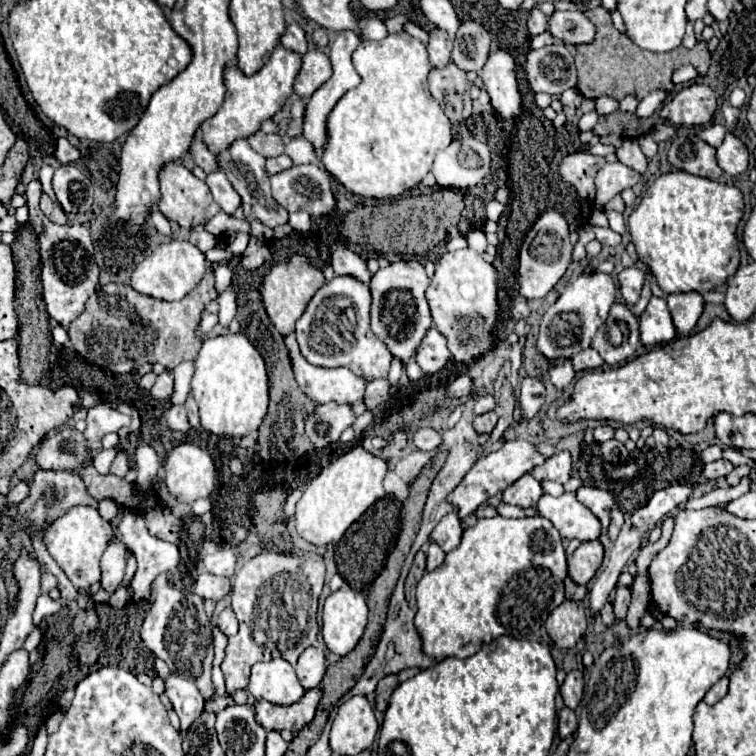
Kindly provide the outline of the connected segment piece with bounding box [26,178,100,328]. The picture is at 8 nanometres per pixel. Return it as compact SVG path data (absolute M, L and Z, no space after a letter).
M32 180L26 188L28 208L30 208L30 222L38 234L40 242L40 256L42 256L42 296L46 302L46 310L50 318L54 318L60 326L68 328L72 320L76 320L84 312L86 300L96 292L98 286L98 266L94 260L94 246L90 234L84 226L60 226L52 224L40 210L38 202L42 196L40 180Z

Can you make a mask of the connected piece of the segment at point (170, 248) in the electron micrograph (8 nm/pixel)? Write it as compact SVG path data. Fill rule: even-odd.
M172 240L160 244L150 256L146 256L132 272L130 286L140 294L152 296L156 300L182 300L188 292L196 288L206 272L206 258L204 254L192 246L188 240Z

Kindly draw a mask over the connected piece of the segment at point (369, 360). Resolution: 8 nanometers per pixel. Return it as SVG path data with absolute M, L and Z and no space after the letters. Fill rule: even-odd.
M334 276L308 302L296 322L296 338L302 356L314 366L346 366L366 380L386 378L390 368L390 350L370 328L370 290L352 276Z

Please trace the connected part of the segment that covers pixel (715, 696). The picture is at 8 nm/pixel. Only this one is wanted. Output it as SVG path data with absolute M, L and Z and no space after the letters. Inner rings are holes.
M724 676L724 678L720 678L708 692L706 692L706 696L704 696L704 702L706 704L716 704L718 700L722 700L724 696L726 696L726 692L728 692L728 684L730 684L730 680L728 680L728 676Z

